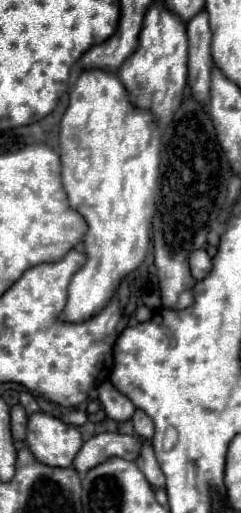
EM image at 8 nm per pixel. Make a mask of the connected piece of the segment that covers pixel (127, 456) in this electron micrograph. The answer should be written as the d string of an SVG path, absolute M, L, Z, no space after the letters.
M98 434L90 438L80 452L74 458L74 468L82 474L92 470L94 466L110 460L110 458L124 458L124 460L136 460L140 456L142 444L134 436L126 434Z

